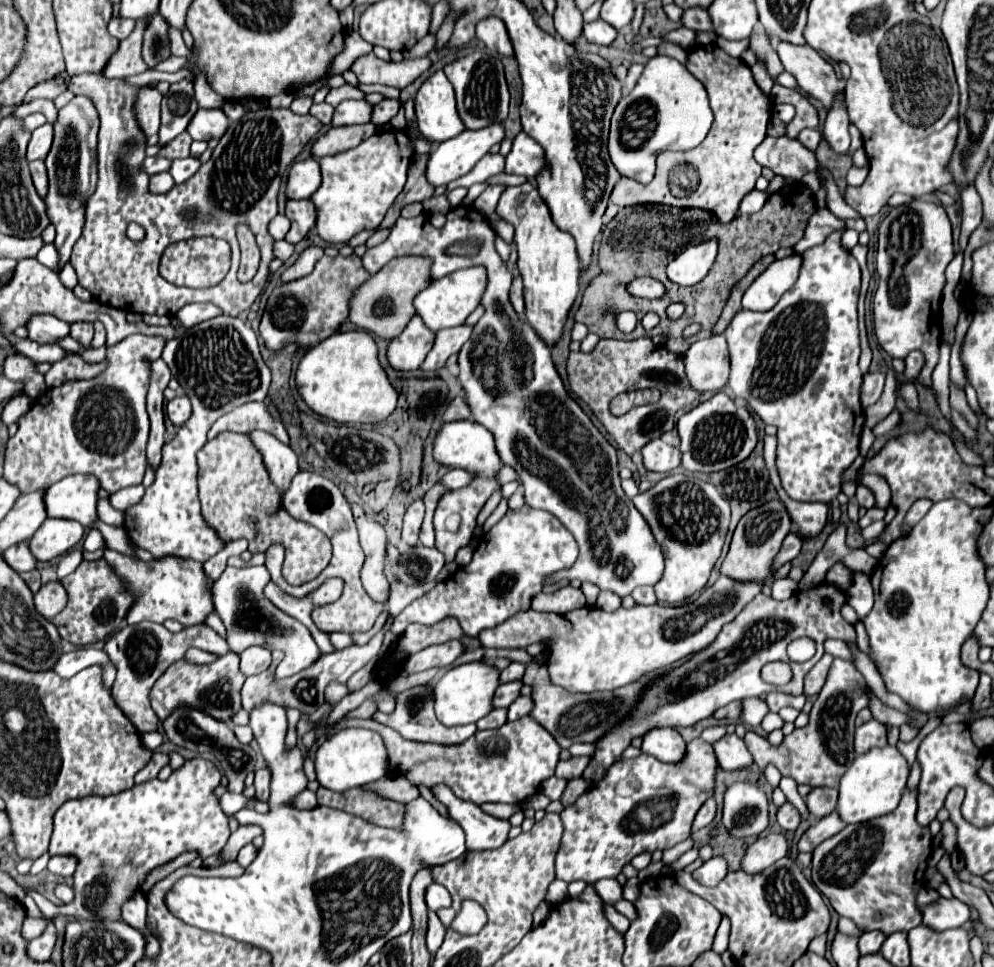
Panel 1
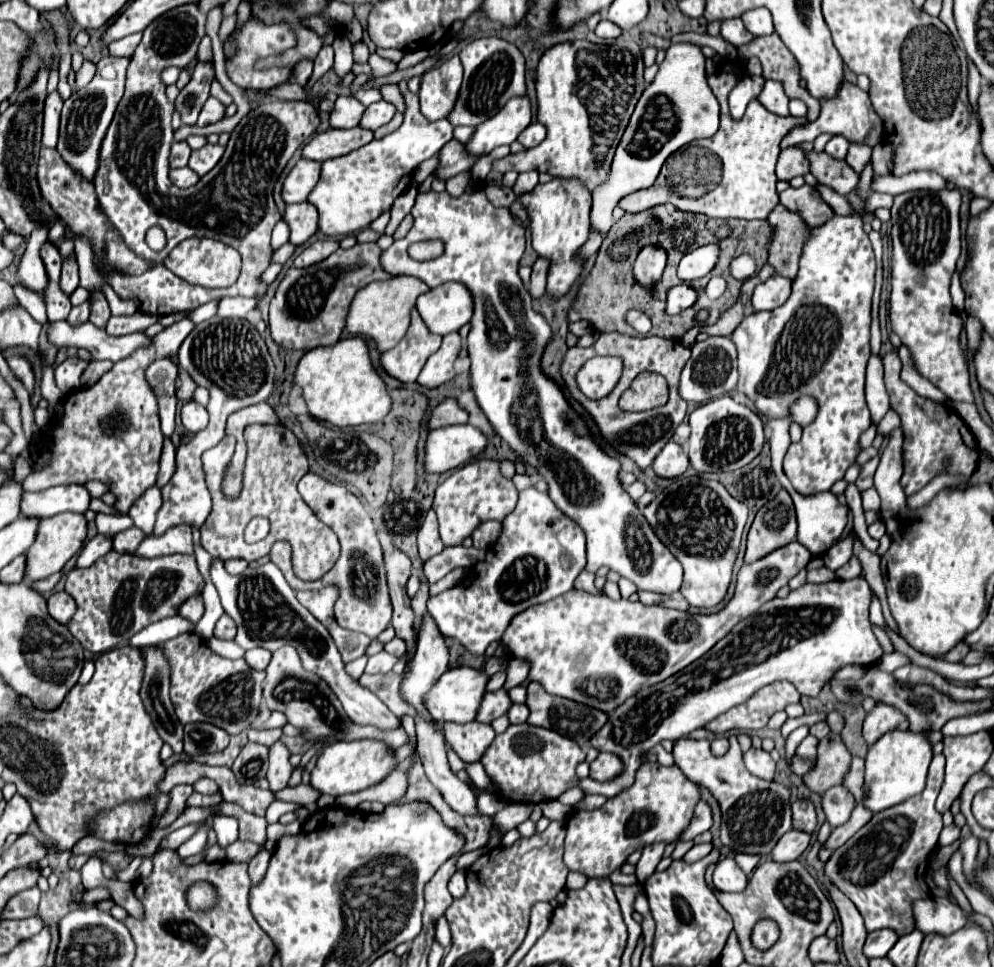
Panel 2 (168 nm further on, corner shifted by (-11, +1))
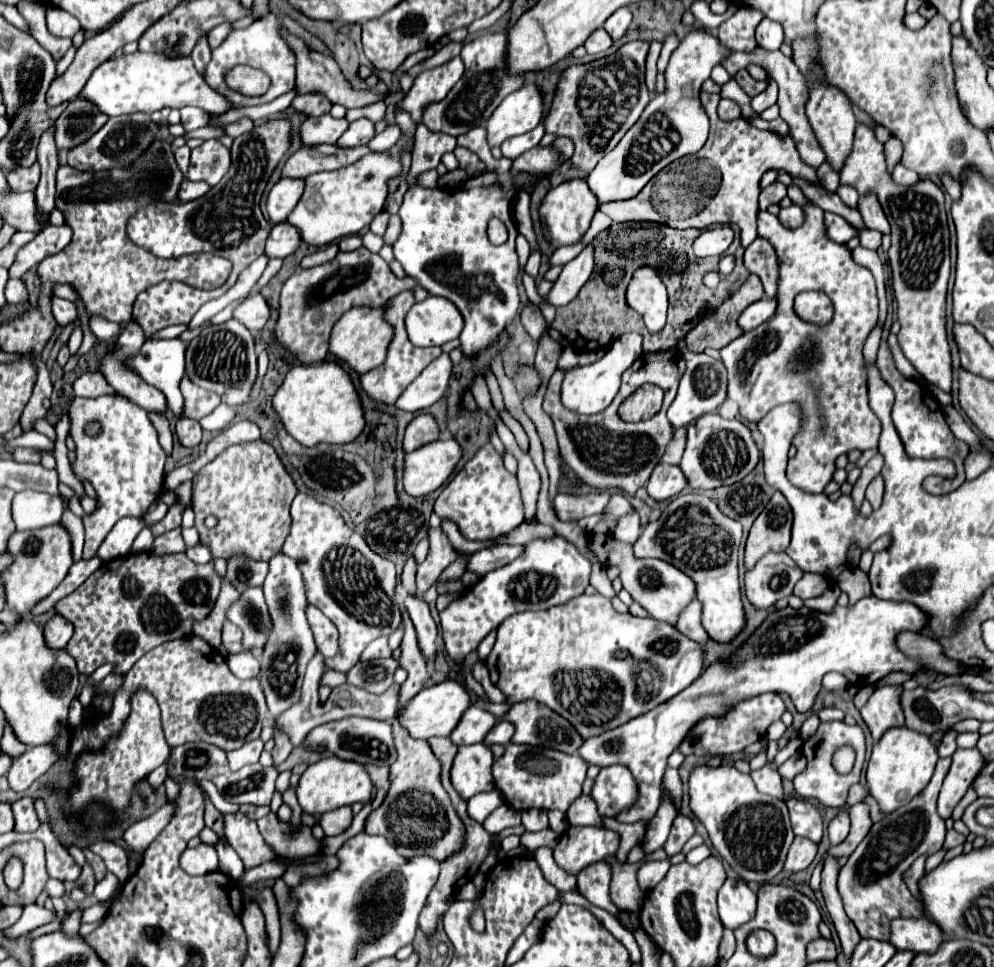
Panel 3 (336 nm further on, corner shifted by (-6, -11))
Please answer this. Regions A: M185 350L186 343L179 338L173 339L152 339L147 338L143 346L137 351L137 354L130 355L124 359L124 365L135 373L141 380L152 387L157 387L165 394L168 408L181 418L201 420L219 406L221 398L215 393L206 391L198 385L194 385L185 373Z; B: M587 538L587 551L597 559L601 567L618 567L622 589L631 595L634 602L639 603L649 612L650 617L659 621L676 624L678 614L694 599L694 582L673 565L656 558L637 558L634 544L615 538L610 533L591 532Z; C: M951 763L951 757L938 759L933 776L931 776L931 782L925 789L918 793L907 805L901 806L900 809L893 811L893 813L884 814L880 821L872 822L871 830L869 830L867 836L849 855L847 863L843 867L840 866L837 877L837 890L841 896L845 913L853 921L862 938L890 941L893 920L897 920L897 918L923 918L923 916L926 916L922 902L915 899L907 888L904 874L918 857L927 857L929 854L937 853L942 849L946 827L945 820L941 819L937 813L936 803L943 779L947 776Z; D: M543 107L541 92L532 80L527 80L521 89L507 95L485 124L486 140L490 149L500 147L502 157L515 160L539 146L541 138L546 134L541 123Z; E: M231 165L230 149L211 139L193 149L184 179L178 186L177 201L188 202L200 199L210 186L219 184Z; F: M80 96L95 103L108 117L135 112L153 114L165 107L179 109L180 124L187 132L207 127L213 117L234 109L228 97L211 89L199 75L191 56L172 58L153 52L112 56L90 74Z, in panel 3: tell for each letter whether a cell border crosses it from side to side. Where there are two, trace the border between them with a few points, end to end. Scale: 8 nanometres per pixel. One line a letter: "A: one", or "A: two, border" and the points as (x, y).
A: two, border (185, 376), (179, 382), (179, 389), (183, 399), (182, 415)
B: one
C: one
D: two, border (540, 122), (527, 132), (516, 134), (506, 139), (500, 146)
E: two, border (184, 177), (194, 181), (203, 180), (210, 185)
F: two, border (180, 110), (185, 105), (196, 106), (205, 110), (212, 117)

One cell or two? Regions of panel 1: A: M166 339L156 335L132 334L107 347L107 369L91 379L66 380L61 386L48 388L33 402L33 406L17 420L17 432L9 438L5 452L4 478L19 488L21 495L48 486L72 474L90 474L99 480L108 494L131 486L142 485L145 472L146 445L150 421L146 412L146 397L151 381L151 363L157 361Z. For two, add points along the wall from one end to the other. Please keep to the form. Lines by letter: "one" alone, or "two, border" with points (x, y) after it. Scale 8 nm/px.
A: one

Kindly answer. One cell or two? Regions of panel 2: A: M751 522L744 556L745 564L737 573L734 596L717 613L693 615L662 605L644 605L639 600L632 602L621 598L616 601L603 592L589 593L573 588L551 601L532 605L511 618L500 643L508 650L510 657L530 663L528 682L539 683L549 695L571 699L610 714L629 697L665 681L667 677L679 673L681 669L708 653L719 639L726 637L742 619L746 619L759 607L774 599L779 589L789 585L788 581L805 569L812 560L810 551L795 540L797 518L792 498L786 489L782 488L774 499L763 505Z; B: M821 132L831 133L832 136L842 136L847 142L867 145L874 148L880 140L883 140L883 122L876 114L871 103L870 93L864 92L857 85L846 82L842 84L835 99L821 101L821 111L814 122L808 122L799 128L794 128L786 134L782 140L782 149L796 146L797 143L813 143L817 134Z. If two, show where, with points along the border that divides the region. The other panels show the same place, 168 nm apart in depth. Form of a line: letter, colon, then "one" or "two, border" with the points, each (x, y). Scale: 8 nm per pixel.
A: two, border (795, 540), (791, 540), (760, 558), (745, 564)
B: one

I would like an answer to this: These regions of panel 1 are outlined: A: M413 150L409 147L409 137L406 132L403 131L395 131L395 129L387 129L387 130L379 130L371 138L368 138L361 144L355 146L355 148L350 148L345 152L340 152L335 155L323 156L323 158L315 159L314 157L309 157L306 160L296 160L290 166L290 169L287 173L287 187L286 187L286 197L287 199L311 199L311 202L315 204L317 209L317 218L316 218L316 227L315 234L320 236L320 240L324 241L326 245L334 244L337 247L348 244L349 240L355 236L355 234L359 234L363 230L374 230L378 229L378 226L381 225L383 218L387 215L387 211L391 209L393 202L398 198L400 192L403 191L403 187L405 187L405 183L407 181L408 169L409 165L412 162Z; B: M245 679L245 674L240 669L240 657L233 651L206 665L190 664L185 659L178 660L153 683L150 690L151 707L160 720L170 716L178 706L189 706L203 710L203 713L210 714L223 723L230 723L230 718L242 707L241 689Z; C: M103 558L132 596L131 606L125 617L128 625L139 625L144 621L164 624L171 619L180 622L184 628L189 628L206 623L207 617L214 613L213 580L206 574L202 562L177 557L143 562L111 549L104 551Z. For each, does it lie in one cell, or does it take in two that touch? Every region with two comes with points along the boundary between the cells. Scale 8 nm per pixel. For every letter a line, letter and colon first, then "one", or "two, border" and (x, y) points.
A: two, border (318, 159), (321, 181), (310, 198)
B: one
C: one

